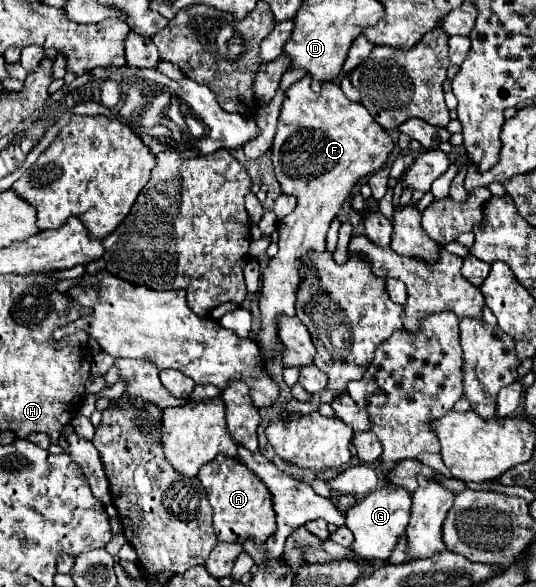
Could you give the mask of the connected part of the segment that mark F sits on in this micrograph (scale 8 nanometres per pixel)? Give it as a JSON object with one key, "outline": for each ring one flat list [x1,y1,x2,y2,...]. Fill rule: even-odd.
{"outline":[[306,74,286,90,272,144,272,162,282,192,296,196,298,204,292,214,280,220,280,250,270,258,268,268,262,270,262,330,256,342,264,360,282,354,284,350,280,340,276,340,276,316,292,316,296,312,296,286,300,284,302,266,300,258,310,250,326,248,328,226,350,198,358,178,380,170,394,150,388,132,378,126,360,102,350,102,338,84,322,82,320,92,314,92,310,84,312,78]]}

